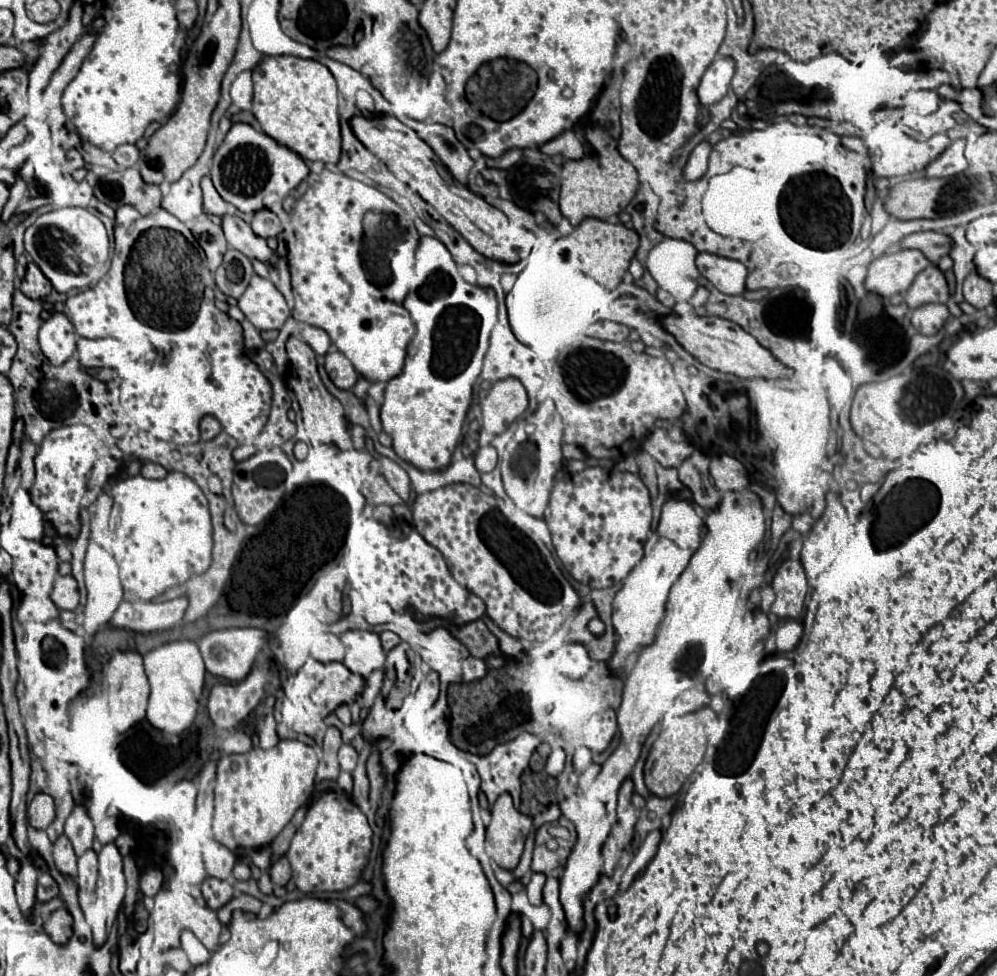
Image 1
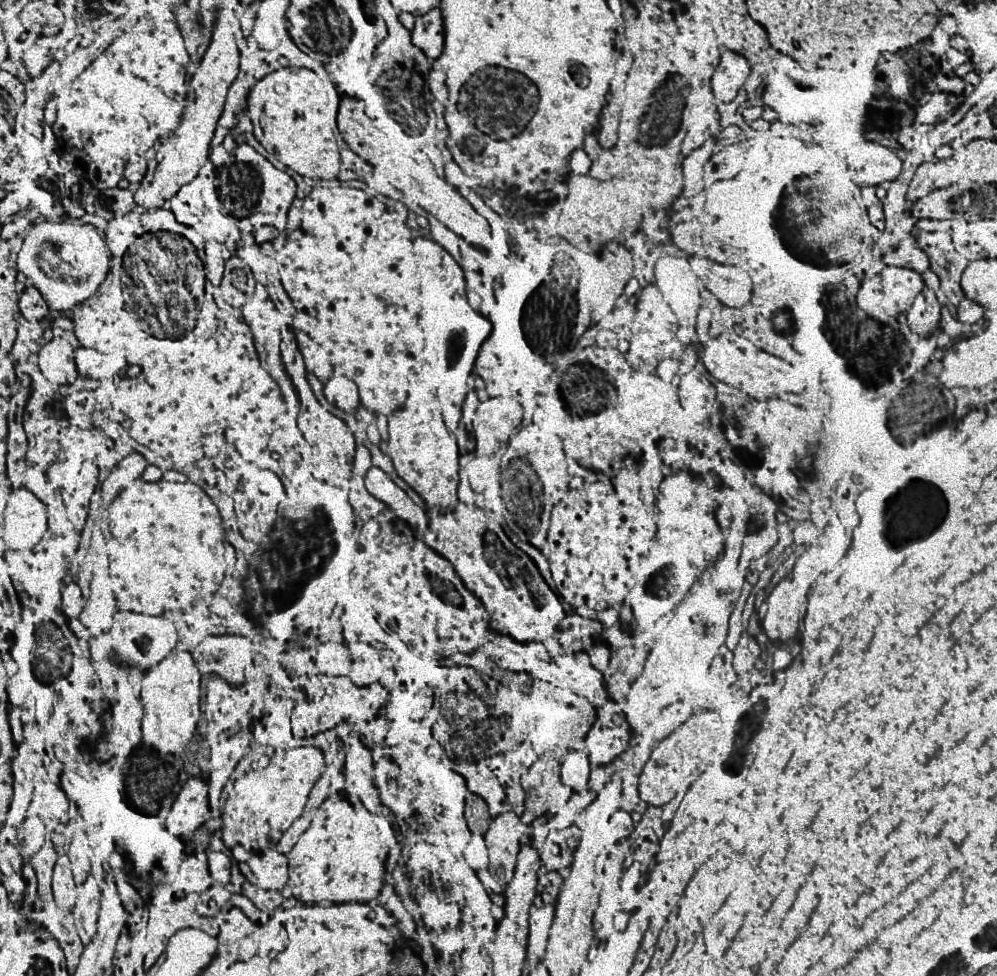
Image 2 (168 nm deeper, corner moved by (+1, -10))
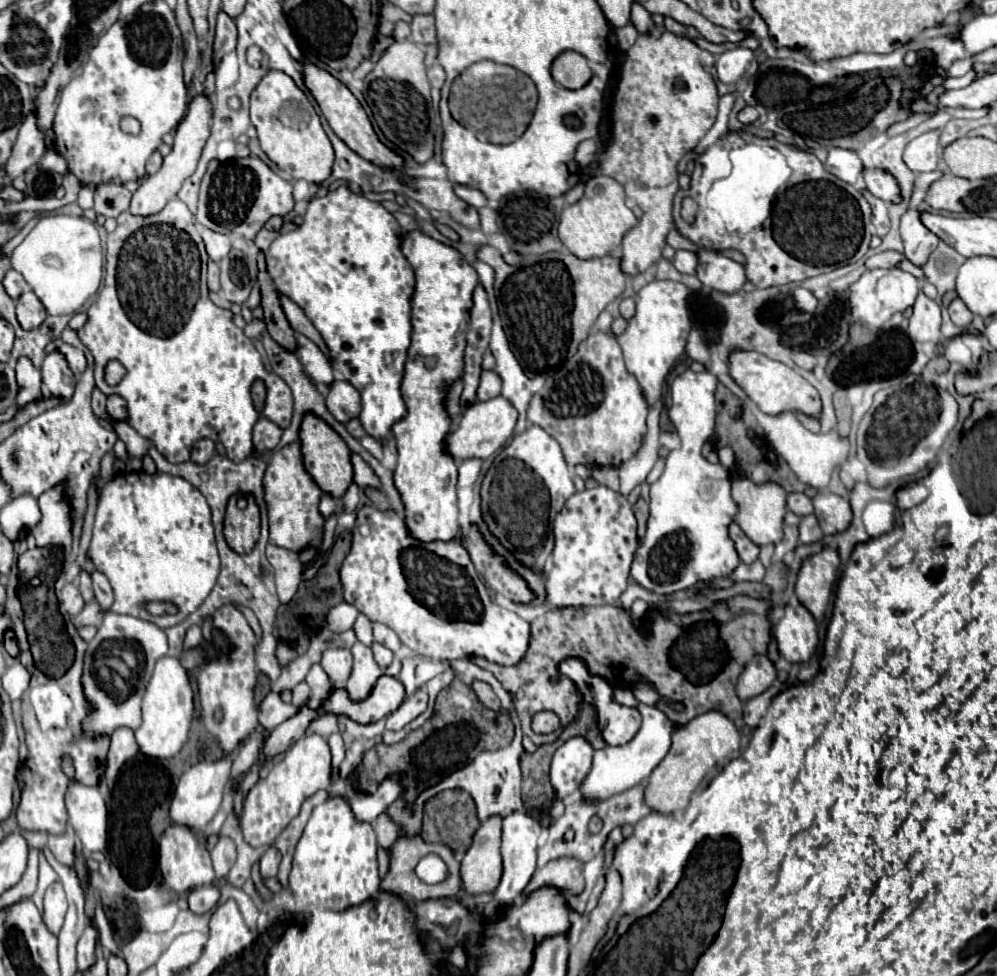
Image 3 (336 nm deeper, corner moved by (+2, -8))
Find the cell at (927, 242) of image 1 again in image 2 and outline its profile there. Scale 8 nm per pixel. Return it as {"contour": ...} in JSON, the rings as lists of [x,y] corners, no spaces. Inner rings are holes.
{"contour":[[[904,241],[902,245],[898,245],[894,251],[888,251],[884,257],[882,257],[882,263],[884,265],[908,265],[920,273],[924,273],[928,269],[928,255],[914,247],[910,241]]]}

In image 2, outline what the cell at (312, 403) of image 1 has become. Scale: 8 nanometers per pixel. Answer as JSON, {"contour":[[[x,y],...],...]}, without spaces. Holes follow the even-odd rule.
{"contour":[[[300,355],[296,357],[296,361],[292,361],[290,375],[292,375],[292,383],[298,391],[298,395],[304,401],[304,411],[298,415],[298,429],[300,429],[298,447],[300,447],[300,453],[304,453],[308,457],[308,461],[312,463],[314,477],[328,481],[328,483],[342,483],[342,481],[352,479],[354,477],[352,475],[352,461],[354,461],[354,455],[358,453],[358,443],[356,443],[352,431],[348,429],[348,425],[342,419],[324,411],[322,405],[316,401],[312,389],[308,387],[306,367],[304,367],[304,361]]]}

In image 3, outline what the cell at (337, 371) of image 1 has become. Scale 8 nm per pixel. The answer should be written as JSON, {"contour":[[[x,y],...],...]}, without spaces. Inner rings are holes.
{"contour":[[[333,381],[327,393],[327,409],[335,415],[337,421],[347,423],[359,415],[359,391],[349,381]]]}

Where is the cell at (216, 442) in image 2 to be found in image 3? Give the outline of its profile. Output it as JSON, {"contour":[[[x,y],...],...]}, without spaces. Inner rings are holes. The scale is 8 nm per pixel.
{"contour":[[[201,439],[193,445],[193,451],[191,451],[191,461],[195,463],[207,463],[211,459],[211,455],[215,453],[215,443],[211,439]]]}

